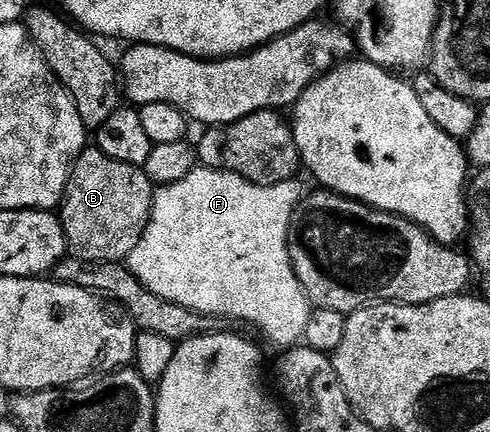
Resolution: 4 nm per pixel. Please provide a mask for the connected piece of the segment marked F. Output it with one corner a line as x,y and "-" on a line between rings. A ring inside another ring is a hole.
197,165
196,169
190,172
190,176
182,176
182,180
178,180
178,184
159,187
153,193
150,220
146,224
138,244
134,244
134,252
130,252
130,256
126,260
128,271
146,289
154,292
154,296
162,296
162,300
182,304
182,308
190,308
194,312
215,316
217,319
219,319
218,317
237,318
240,322
249,322
250,325
257,326
270,341
277,342
280,348
295,347
303,339
306,324
310,320
314,309
294,272
290,252
288,251
288,229
292,223
296,207
299,206
301,198
305,197
306,194
306,190
303,190
298,183
299,181
293,180
282,184
274,184
273,186
259,186
242,176
231,174
229,170
212,170
209,166

